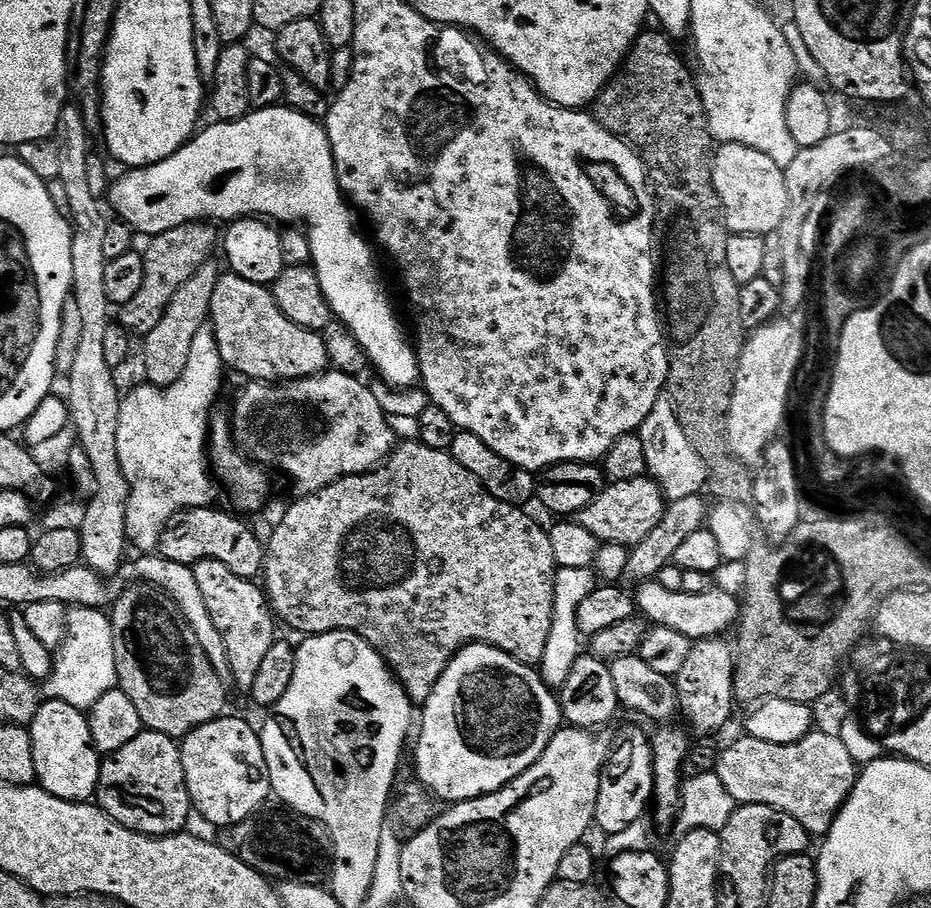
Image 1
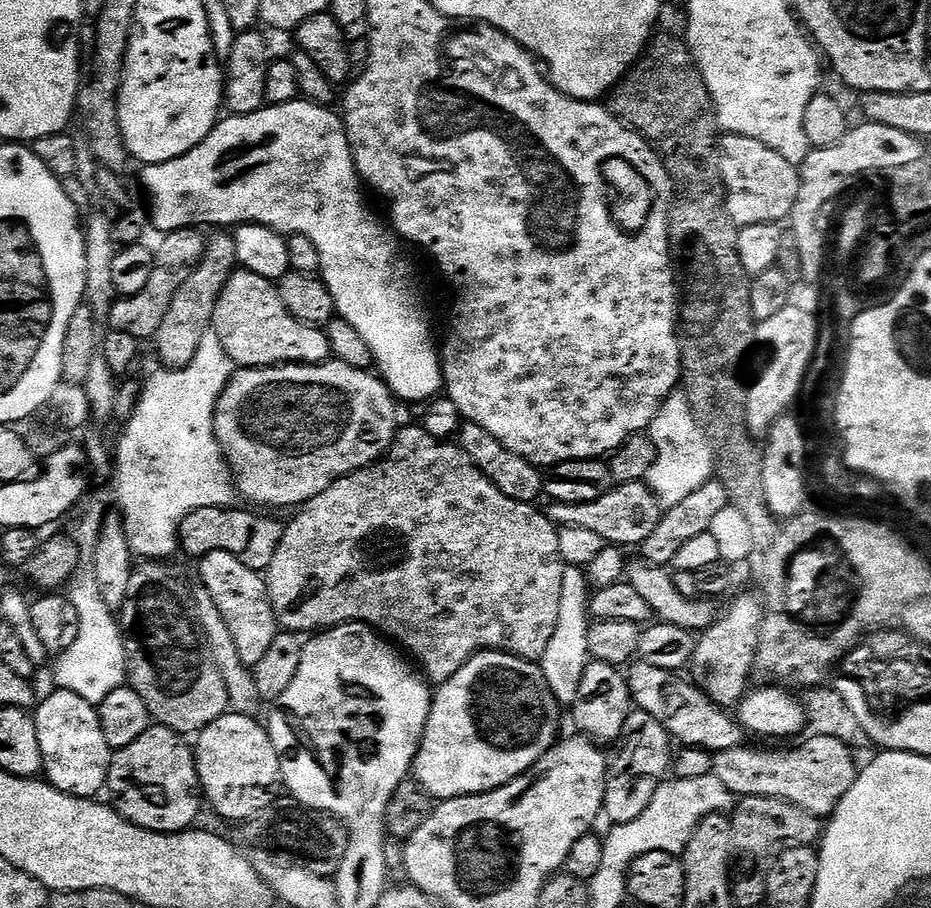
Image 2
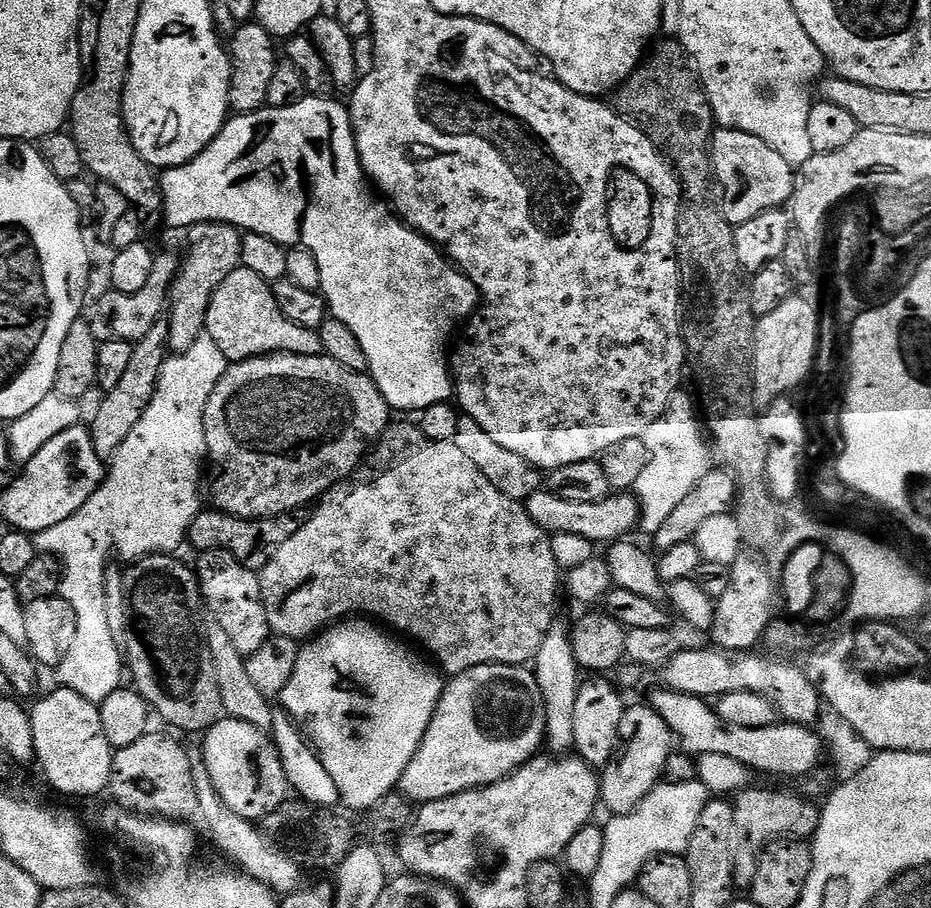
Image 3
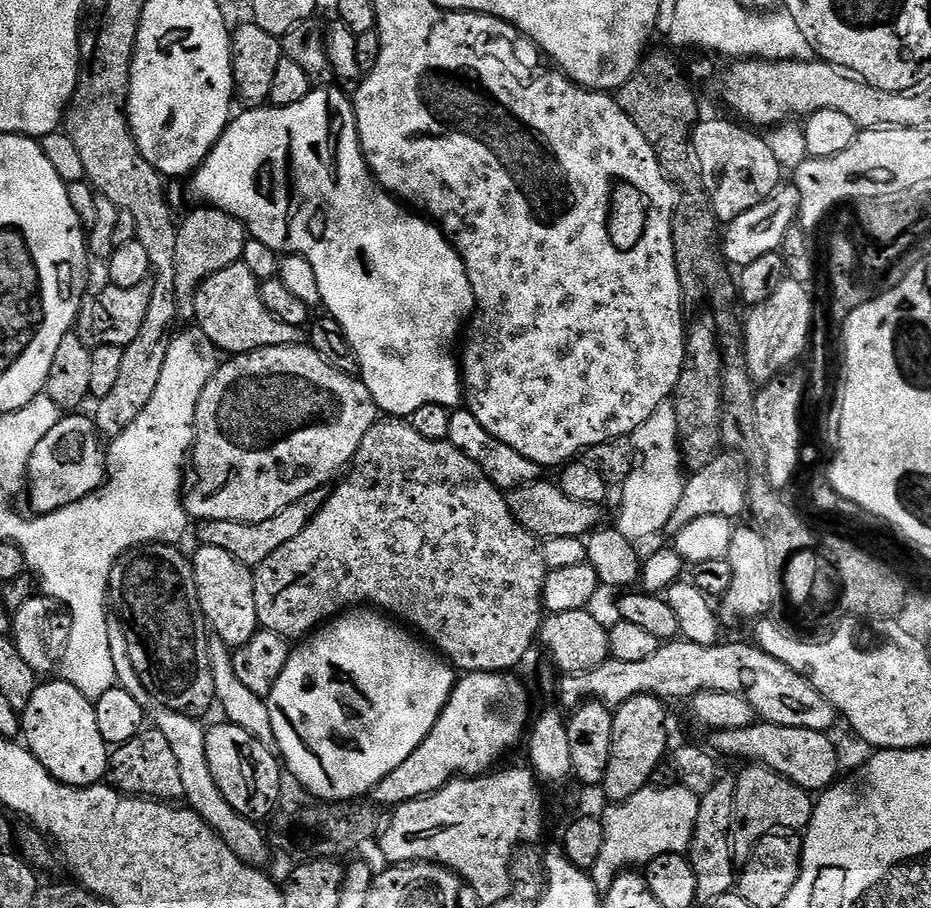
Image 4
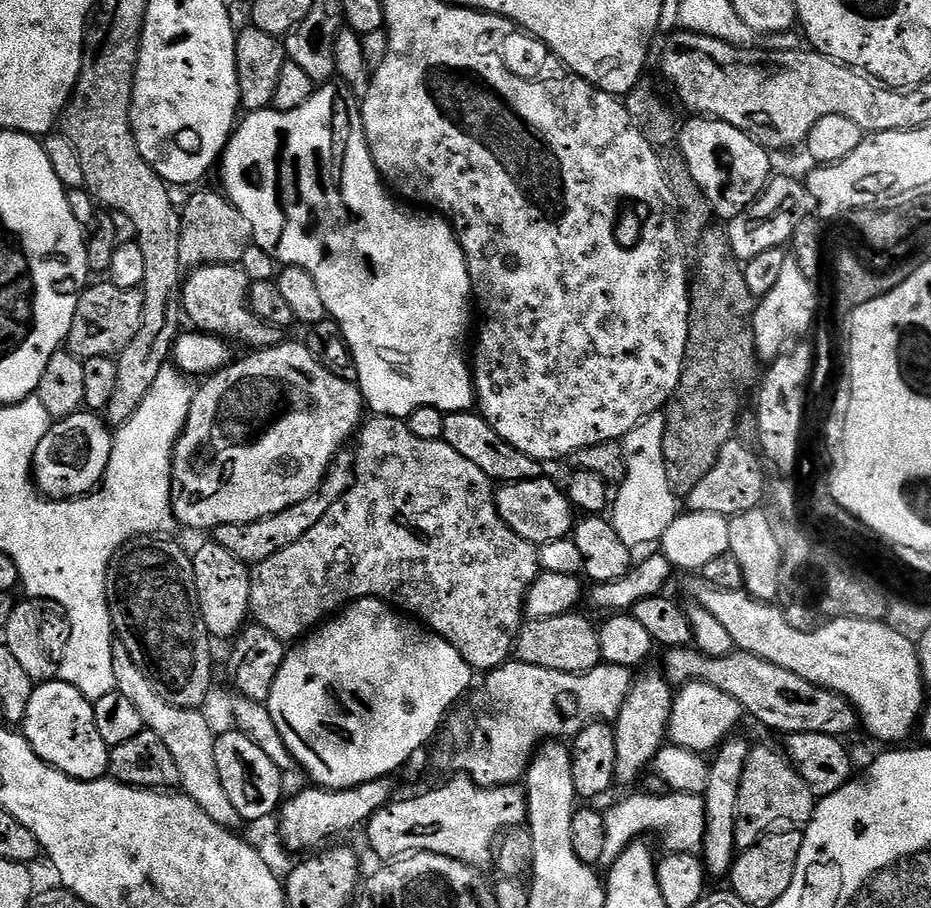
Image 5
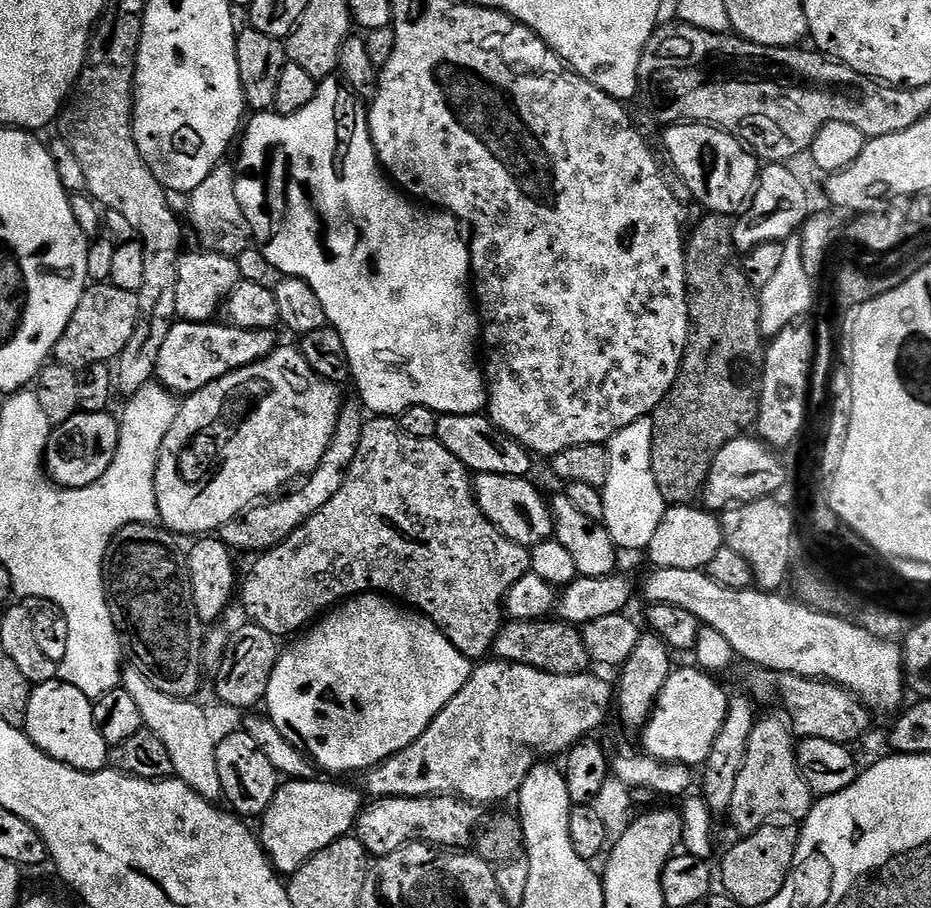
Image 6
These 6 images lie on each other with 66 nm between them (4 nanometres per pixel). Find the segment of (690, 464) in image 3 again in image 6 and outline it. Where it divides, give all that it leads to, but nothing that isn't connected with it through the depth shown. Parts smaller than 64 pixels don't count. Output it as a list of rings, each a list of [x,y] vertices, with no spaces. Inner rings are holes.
[[[651,416],[638,418],[638,422],[630,422],[626,430],[618,430],[608,441],[608,473],[603,486],[604,518],[603,525],[616,543],[617,549],[636,552],[647,549],[650,538],[654,538],[654,530],[658,530],[658,522],[662,522],[666,511],[666,502],[662,498],[662,490],[658,490],[658,482],[654,482],[652,469],[652,443],[654,442],[654,426]]]

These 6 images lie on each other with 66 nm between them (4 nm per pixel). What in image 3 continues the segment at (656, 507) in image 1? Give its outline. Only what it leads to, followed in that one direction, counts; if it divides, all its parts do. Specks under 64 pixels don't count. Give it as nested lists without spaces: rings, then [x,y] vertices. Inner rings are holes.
[[[541,490],[535,492],[526,502],[530,518],[542,526],[542,530],[549,534],[578,534],[578,538],[586,538],[593,542],[608,540],[615,542],[631,537],[637,531],[640,523],[640,503],[632,494],[613,494],[602,502],[570,502],[562,498],[557,492]]]

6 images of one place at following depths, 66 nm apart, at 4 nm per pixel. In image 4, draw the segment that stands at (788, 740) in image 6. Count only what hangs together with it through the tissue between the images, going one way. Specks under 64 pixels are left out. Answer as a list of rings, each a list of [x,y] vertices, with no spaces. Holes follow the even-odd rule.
[[[749,763],[735,777],[736,793],[734,794],[734,814],[732,815],[732,855],[737,861],[743,862],[750,858],[754,846],[763,838],[767,832],[777,830],[804,830],[812,821],[812,810],[814,807],[813,797],[794,782],[790,782],[782,774],[770,770],[765,764]]]

